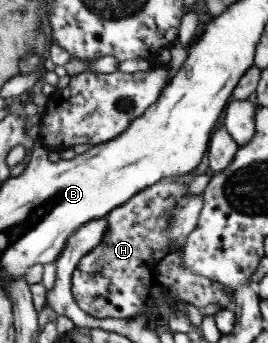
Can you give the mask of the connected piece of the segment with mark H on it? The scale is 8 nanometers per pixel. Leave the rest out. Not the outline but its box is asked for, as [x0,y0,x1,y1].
[71,175,234,325]

